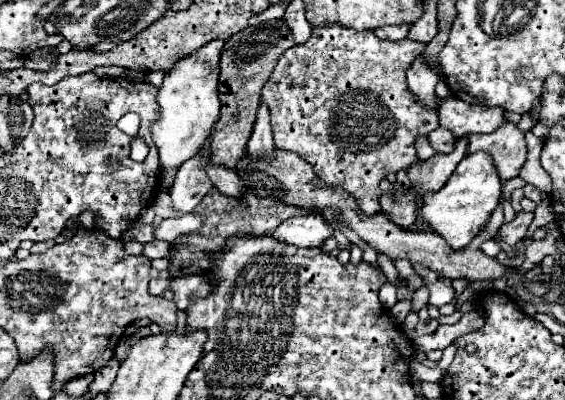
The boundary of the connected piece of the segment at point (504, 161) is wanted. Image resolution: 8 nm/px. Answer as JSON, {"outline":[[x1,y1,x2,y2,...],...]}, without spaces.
{"outline":[[505,121,505,125,489,135,471,133,467,137,467,153,489,151,503,181,517,177,527,161,527,143,523,143,523,133,514,123]]}

